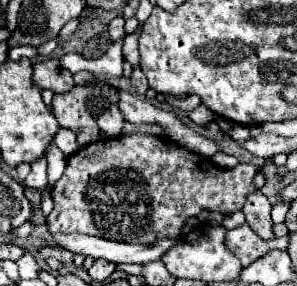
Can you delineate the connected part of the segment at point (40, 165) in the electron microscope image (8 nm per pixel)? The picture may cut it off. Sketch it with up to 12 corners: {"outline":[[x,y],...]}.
{"outline":[[46,158],[32,164],[32,172],[24,180],[28,188],[44,190]]}

